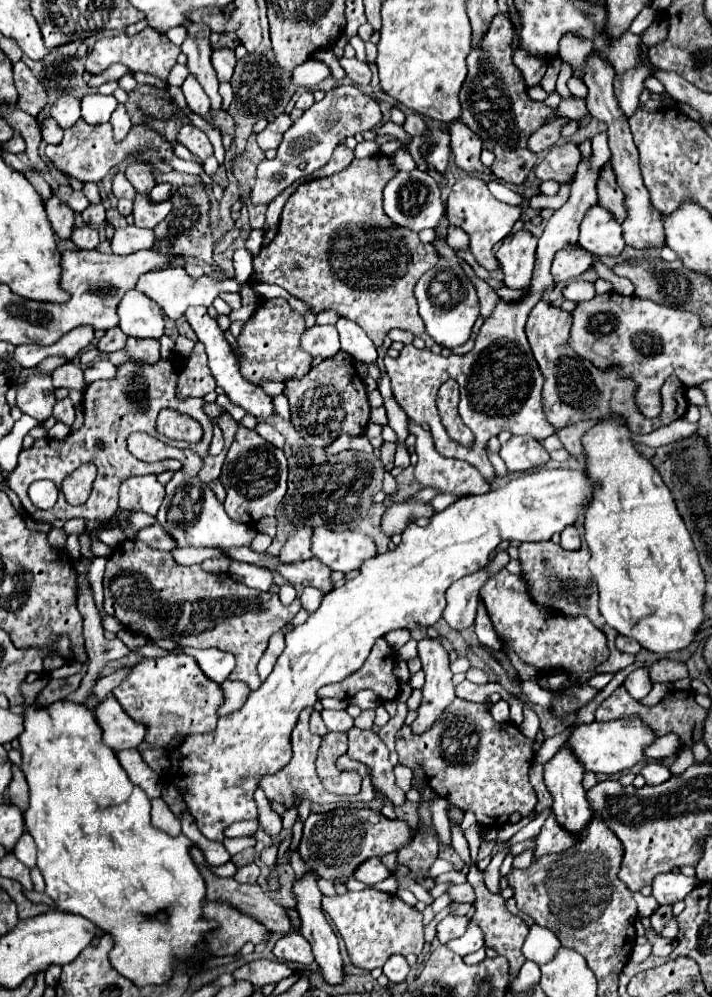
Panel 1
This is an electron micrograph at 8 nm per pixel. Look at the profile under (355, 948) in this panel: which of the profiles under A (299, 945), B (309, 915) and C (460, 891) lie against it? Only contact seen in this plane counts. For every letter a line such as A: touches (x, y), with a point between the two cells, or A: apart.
A: apart
B: touches (329, 919)
C: apart

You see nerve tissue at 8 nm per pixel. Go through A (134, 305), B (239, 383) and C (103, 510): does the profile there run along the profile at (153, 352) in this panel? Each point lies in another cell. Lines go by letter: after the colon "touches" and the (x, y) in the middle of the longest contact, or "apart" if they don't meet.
A: touches (143, 337)
B: apart
C: touches (140, 361)

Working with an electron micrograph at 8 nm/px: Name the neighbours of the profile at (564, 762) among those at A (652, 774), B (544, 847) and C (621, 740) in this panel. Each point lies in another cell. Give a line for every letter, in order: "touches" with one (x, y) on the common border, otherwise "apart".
A: apart
B: touches (564, 826)
C: touches (576, 756)

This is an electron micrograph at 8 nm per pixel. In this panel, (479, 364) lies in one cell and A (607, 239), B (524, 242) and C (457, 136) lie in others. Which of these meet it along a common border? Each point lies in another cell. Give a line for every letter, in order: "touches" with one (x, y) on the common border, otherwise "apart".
A: touches (581, 221)
B: touches (533, 265)
C: apart

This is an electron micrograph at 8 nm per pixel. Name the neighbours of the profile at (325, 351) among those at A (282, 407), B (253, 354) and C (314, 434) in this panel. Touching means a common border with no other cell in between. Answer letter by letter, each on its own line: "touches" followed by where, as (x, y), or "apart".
A: apart
B: touches (301, 347)
C: touches (333, 355)

